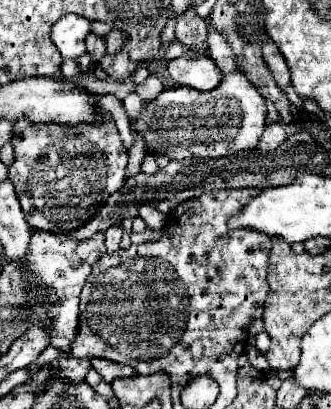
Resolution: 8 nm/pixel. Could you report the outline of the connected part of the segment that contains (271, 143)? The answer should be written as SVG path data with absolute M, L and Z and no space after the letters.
M272 123L272 125L268 125L268 127L266 127L264 135L260 137L258 149L260 149L260 151L266 151L266 153L270 153L270 151L278 149L278 147L286 141L286 137L288 137L288 135L286 135L286 131L284 131L282 123Z

